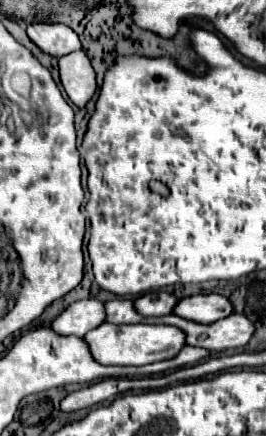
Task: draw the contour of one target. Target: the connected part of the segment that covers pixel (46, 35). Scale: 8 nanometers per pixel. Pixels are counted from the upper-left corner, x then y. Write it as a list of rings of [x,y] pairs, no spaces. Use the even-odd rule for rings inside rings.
[[[33,23],[27,27],[27,35],[41,51],[57,59],[81,49],[77,33],[61,23]]]

